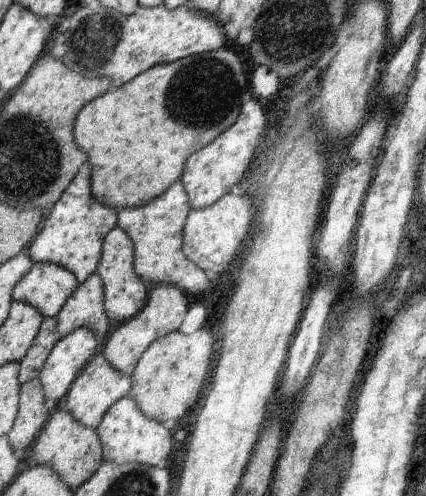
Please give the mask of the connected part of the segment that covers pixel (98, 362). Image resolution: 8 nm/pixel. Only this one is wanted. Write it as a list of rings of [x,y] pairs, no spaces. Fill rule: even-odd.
[[[100,351],[79,373],[66,397],[68,409],[90,428],[98,429],[108,409],[120,399],[128,397],[133,387],[133,378],[118,370]]]

